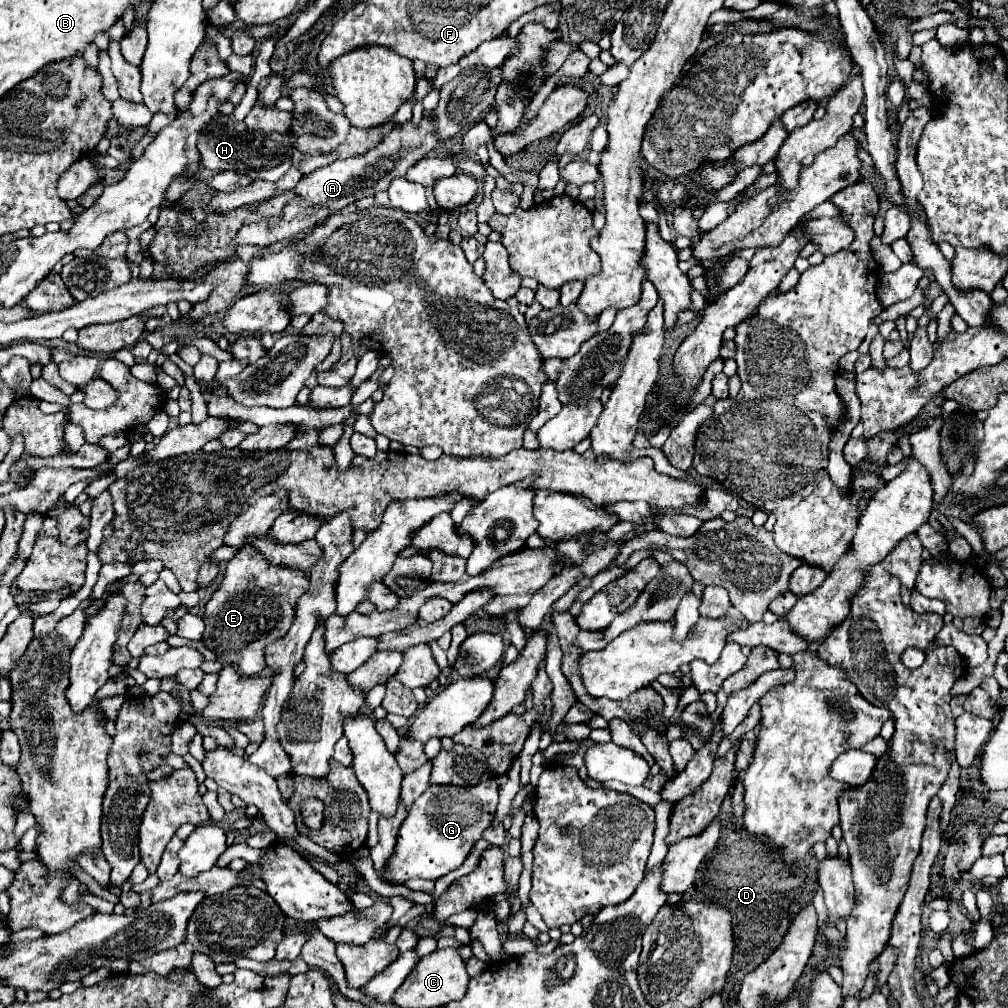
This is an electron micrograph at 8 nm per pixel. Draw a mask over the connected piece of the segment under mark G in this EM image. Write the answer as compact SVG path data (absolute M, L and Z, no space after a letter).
M494 779L464 789L456 785L430 785L408 809L408 817L402 821L396 835L394 855L384 865L382 879L390 885L404 885L404 881L416 877L436 881L458 869L494 819L496 805L498 783Z

